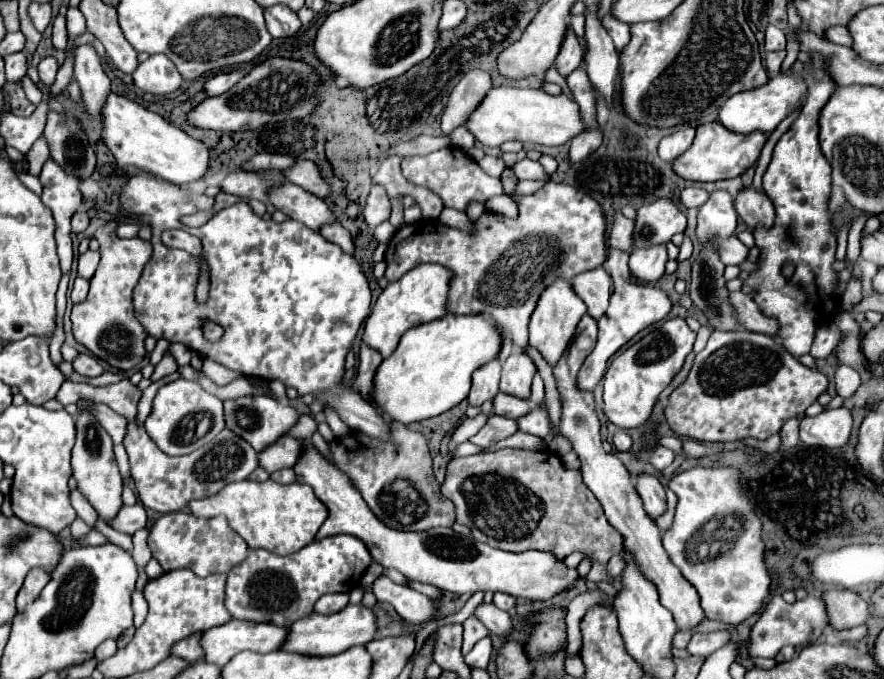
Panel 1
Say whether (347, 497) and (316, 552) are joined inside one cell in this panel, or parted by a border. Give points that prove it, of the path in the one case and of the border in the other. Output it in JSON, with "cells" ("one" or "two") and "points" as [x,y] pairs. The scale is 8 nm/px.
{"cells":"two","points":[[316,540],[340,534],[354,535],[365,542],[367,549],[369,549],[373,556],[374,562]]}

